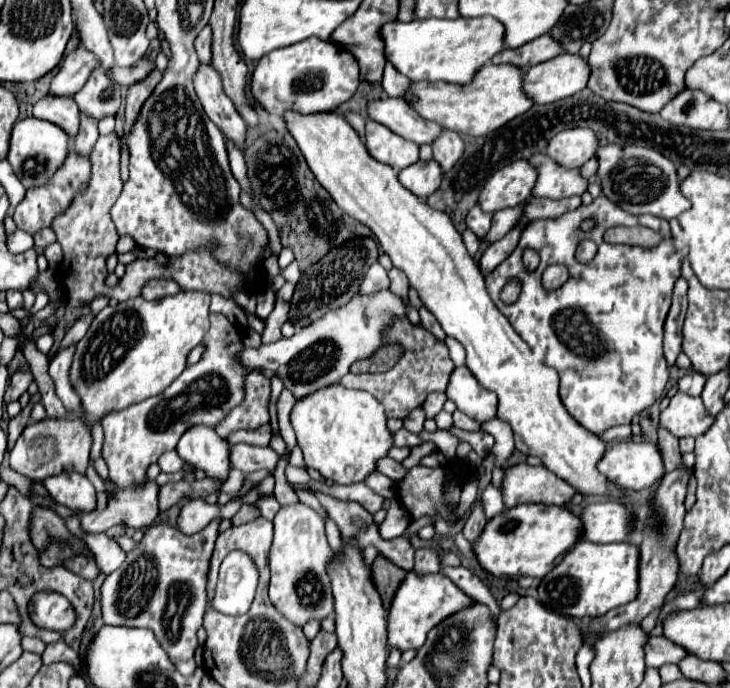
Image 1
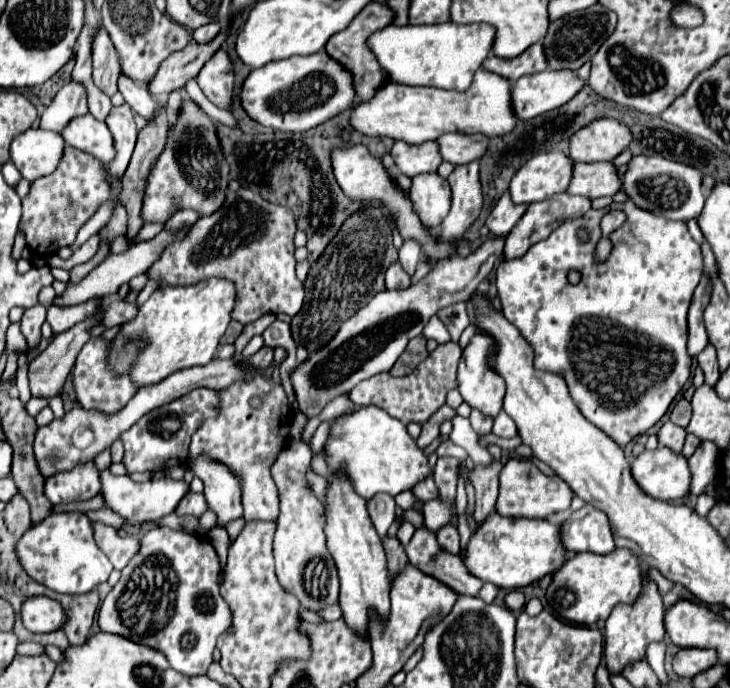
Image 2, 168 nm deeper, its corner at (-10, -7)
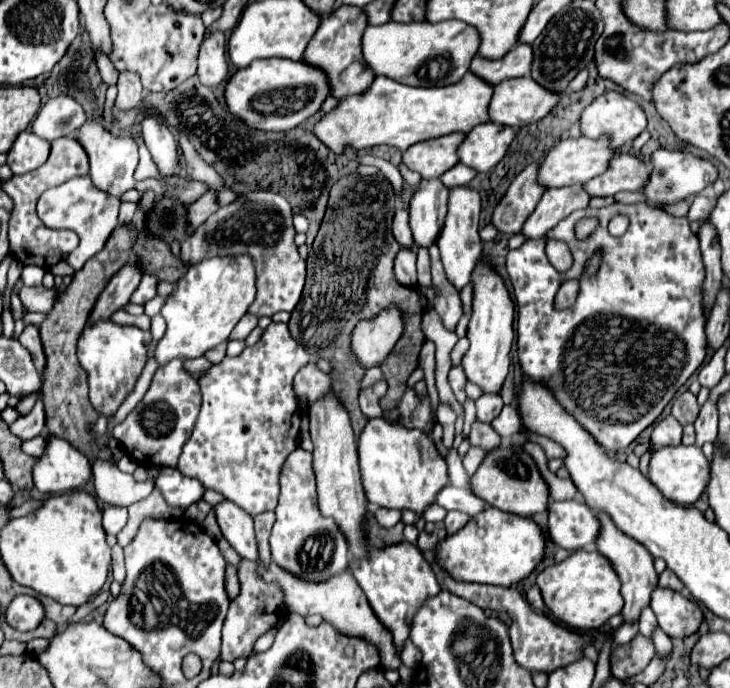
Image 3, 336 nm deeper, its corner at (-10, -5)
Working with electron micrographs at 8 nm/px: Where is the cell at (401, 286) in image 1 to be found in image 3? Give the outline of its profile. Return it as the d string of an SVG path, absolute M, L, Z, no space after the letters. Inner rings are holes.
M399 209L395 213L395 219L393 219L393 233L395 233L395 239L401 247L405 249L413 249L415 247L415 239L413 239L413 233L409 229L409 213L407 209Z

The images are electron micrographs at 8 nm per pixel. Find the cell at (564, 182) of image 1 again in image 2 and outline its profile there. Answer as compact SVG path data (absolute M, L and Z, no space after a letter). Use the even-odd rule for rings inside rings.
M575 163L573 181L567 189L571 195L583 195L597 199L603 195L615 195L621 189L621 177L613 163Z

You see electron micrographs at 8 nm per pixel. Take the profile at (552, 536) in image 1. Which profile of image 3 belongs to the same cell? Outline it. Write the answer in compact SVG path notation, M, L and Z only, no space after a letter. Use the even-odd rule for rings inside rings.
M489 507L471 517L459 533L447 537L439 545L435 561L457 581L511 587L527 579L533 573L533 569L543 561L545 545L547 537L531 517L519 517Z

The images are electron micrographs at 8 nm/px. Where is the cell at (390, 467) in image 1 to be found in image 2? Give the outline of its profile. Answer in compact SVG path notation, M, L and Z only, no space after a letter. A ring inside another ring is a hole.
M433 477L421 481L419 485L415 485L413 493L421 499L421 501L431 501L431 499L437 499L439 497L439 491L437 491L437 485L433 481Z

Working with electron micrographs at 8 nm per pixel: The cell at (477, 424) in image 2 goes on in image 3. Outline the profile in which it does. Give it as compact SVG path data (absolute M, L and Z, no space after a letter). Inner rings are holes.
M481 395L475 401L475 405L477 405L477 419L481 423L491 423L501 413L503 401L499 395Z

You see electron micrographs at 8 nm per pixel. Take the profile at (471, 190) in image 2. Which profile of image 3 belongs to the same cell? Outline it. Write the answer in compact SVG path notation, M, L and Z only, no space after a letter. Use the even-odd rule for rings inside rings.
M465 185L449 187L449 211L447 211L443 231L437 239L437 245L441 249L441 259L445 265L447 279L453 283L457 291L461 291L471 281L471 273L481 259L481 239L477 233L479 213L481 213L481 197L477 189L465 187Z

